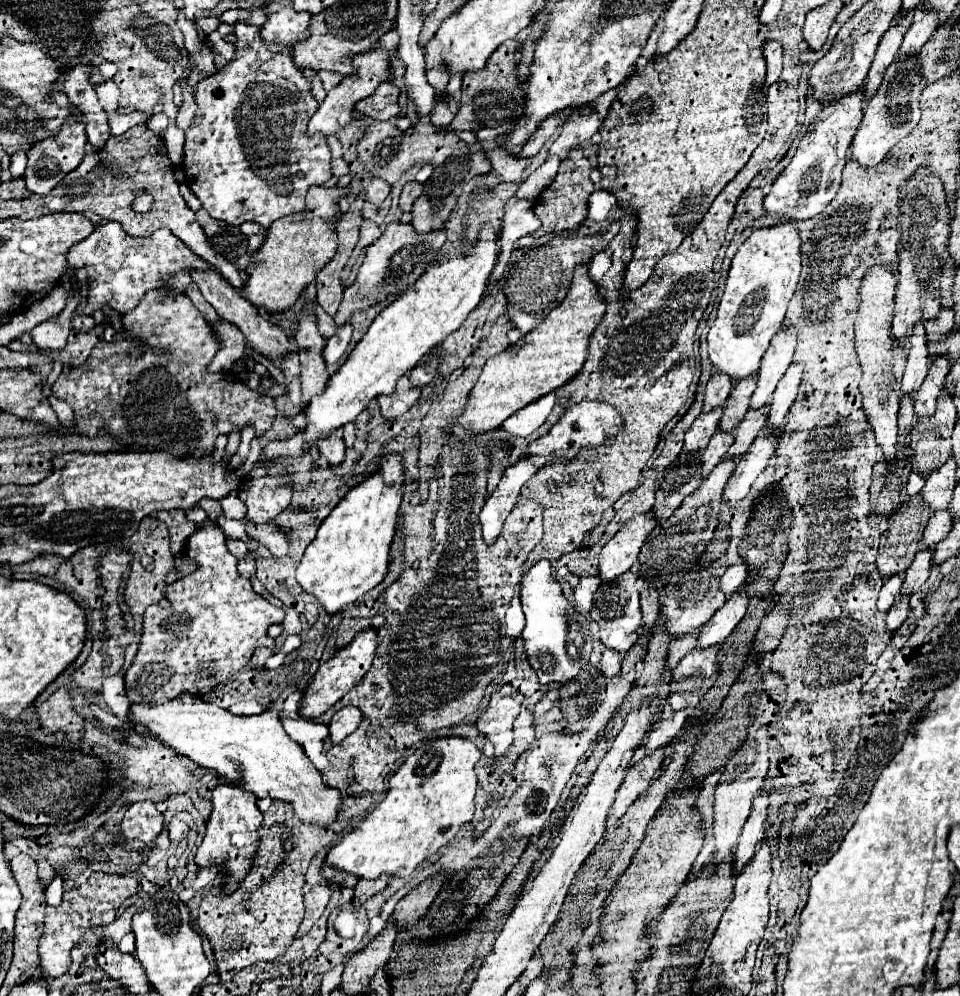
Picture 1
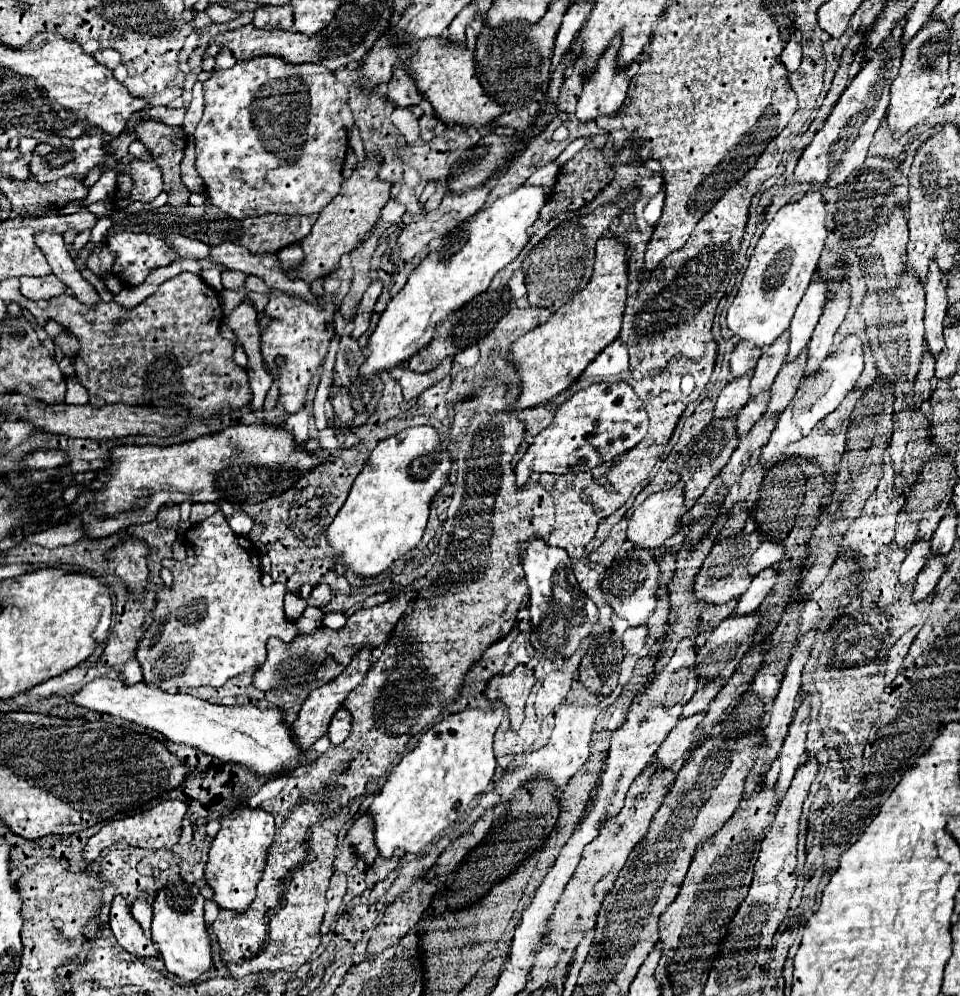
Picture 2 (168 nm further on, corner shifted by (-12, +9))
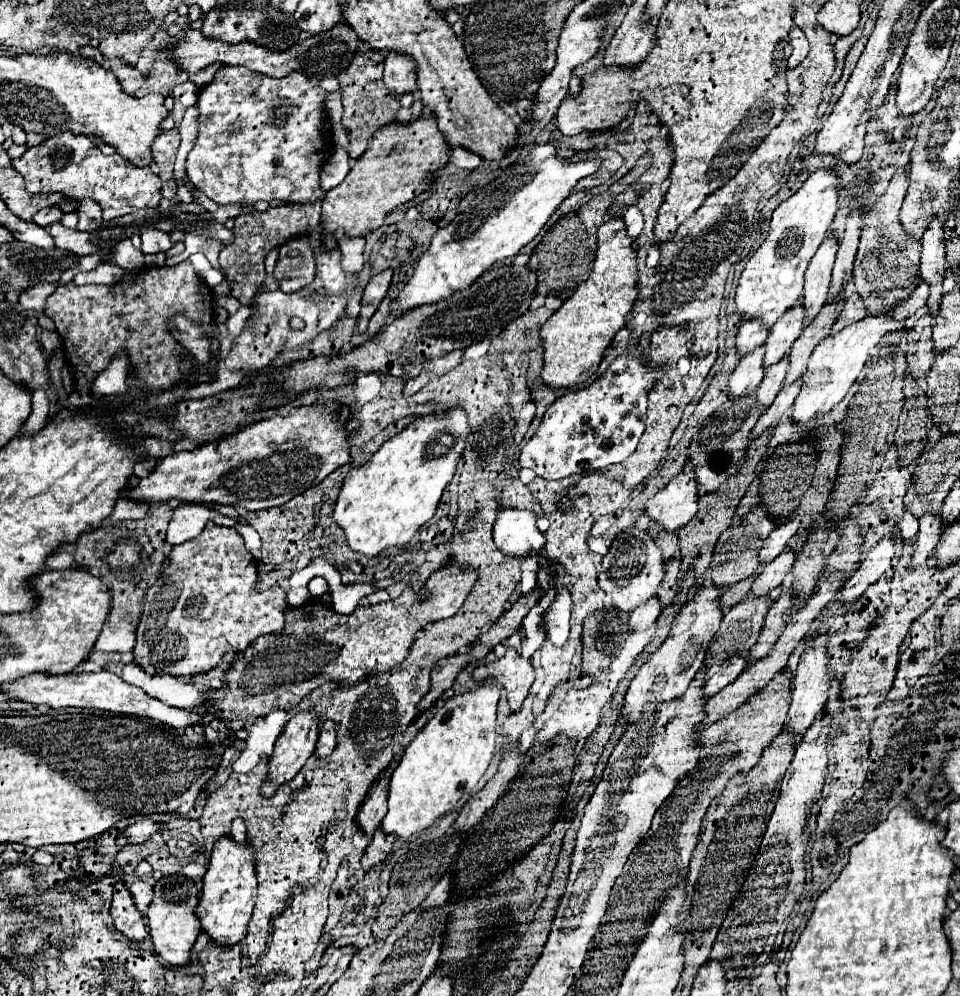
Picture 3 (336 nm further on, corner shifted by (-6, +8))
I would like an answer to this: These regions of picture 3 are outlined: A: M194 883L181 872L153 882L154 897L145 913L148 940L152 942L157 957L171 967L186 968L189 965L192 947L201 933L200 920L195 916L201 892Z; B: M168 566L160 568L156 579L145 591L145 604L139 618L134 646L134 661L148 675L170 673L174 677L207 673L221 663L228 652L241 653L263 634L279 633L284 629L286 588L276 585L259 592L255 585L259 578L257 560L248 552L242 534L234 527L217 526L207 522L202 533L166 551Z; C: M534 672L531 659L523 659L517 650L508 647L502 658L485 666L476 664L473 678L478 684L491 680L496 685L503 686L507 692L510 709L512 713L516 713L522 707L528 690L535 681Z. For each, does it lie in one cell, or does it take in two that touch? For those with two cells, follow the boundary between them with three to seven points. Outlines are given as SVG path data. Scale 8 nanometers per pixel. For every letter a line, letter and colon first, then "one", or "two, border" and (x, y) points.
A: one
B: one
C: one

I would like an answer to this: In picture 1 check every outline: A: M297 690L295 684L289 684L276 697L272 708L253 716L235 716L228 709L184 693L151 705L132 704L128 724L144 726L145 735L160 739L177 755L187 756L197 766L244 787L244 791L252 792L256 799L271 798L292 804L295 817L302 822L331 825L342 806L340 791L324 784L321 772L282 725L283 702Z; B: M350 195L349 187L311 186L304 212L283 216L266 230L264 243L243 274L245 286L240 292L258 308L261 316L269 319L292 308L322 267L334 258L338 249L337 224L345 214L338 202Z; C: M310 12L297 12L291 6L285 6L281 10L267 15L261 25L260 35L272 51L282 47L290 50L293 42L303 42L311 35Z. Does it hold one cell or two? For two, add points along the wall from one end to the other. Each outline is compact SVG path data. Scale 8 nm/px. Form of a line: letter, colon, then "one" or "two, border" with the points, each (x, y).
A: one
B: one
C: one

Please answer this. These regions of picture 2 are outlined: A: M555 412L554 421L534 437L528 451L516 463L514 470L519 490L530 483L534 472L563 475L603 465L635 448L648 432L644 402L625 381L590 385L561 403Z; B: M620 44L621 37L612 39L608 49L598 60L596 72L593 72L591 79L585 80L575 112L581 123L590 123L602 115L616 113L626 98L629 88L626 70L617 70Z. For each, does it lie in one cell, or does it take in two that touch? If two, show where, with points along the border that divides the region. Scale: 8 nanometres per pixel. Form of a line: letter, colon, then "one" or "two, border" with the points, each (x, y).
A: one
B: one

